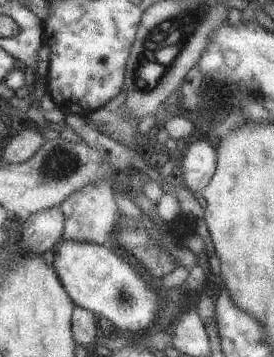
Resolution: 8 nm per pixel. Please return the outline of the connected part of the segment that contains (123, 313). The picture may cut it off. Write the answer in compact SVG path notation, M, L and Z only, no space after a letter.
M61 239L59 243L54 252L52 269L74 307L88 310L97 319L104 318L111 322L113 332L136 337L149 330L162 310L154 280L148 284L127 262L126 256L112 245Z

